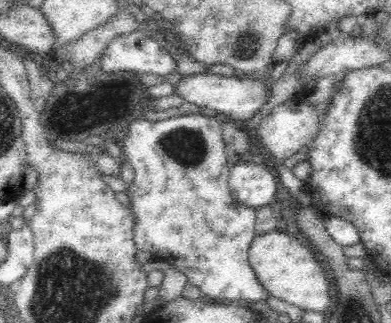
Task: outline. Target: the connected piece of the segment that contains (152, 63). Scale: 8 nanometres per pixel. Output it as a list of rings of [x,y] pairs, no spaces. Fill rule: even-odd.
[[[144,27],[137,28],[134,32],[126,33],[111,41],[108,41],[107,47],[103,50],[102,56],[97,62],[97,66],[102,72],[113,72],[113,70],[137,70],[145,74],[157,76],[167,76],[176,70],[175,60],[172,53],[161,48],[161,44],[147,36]]]

